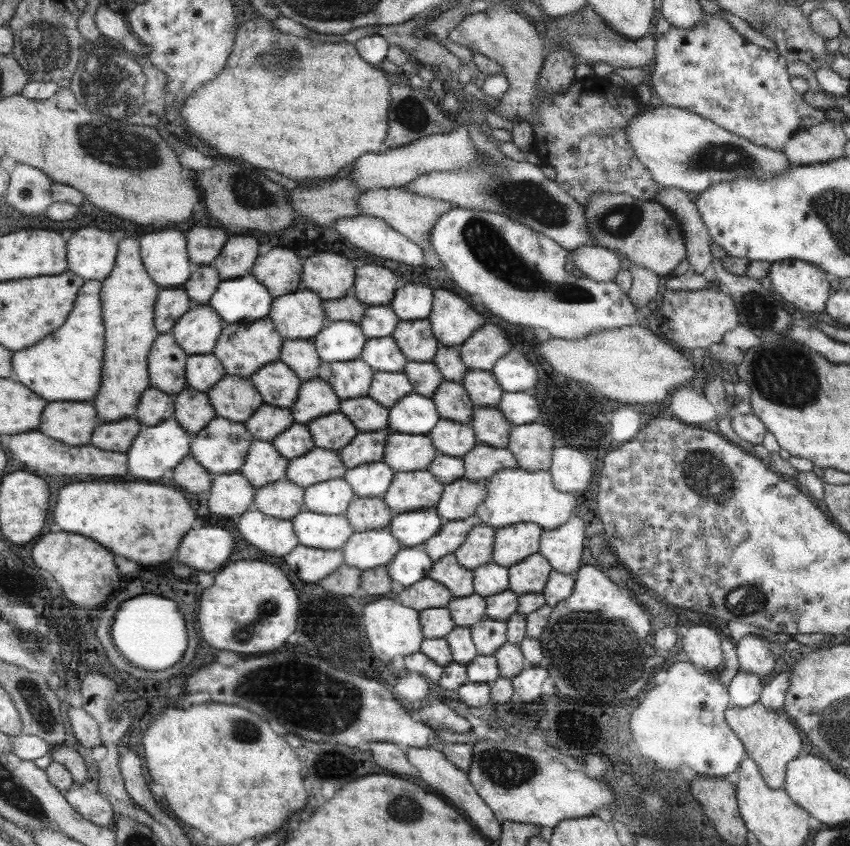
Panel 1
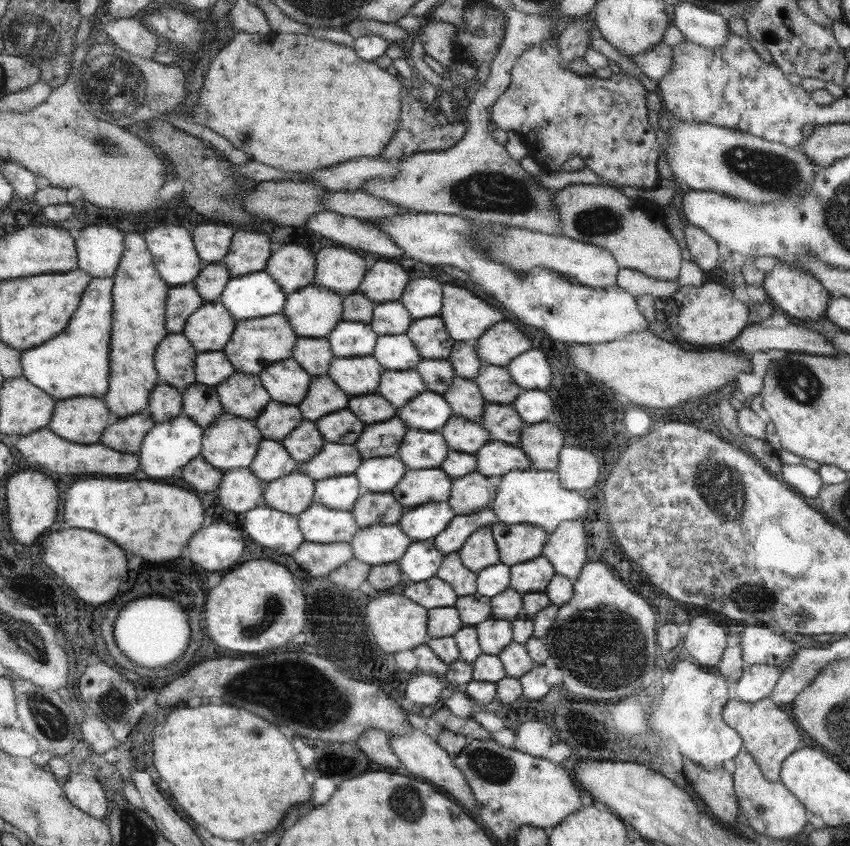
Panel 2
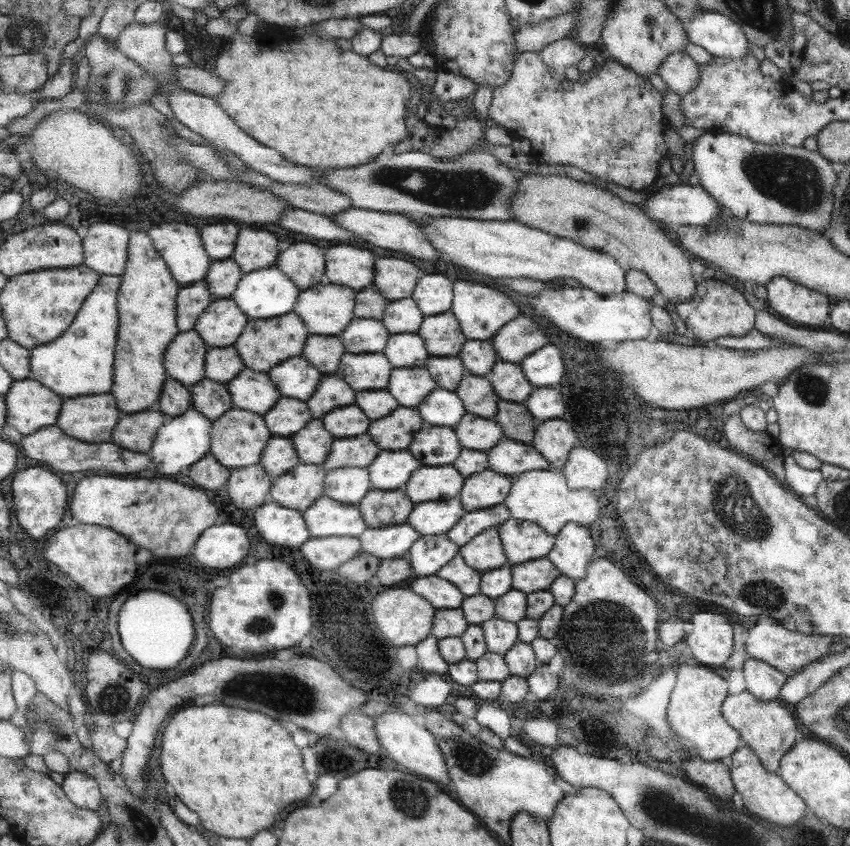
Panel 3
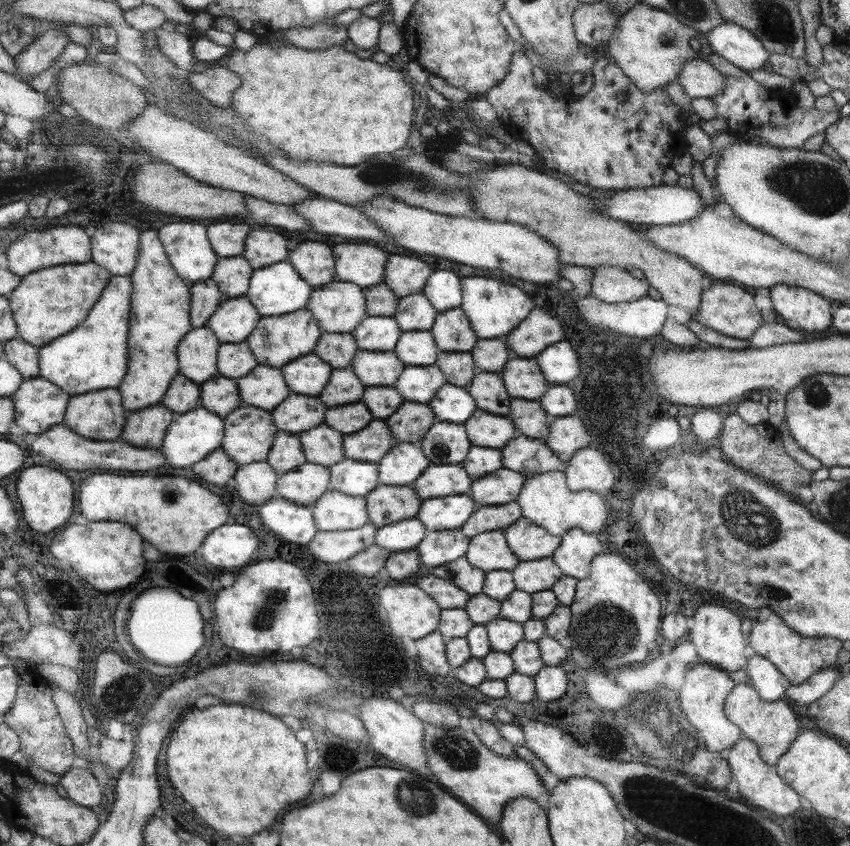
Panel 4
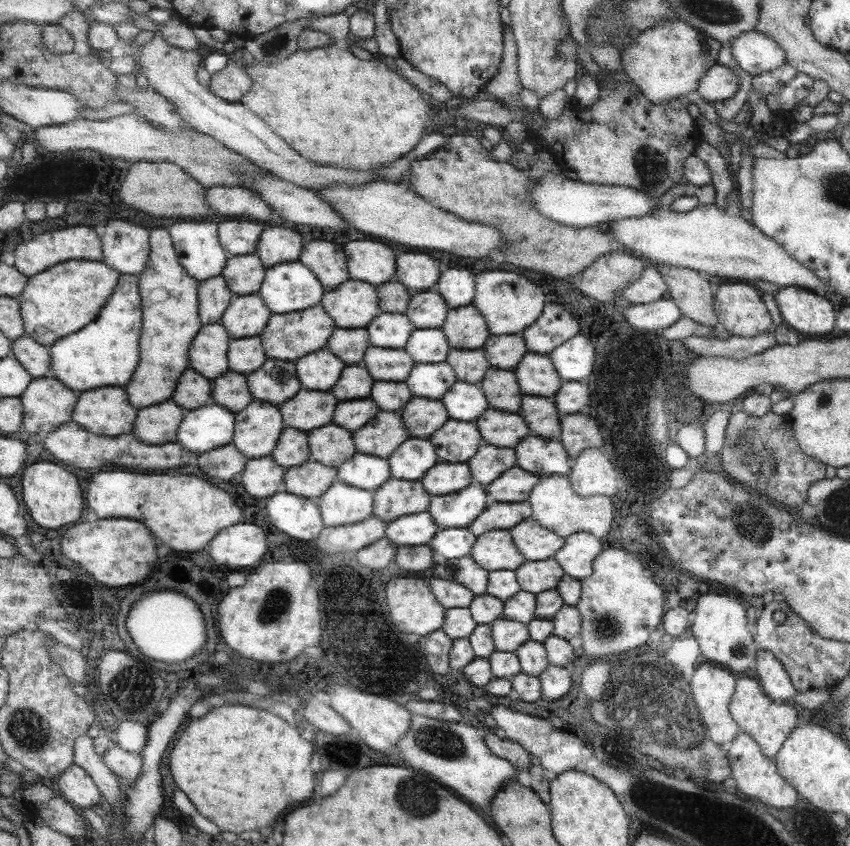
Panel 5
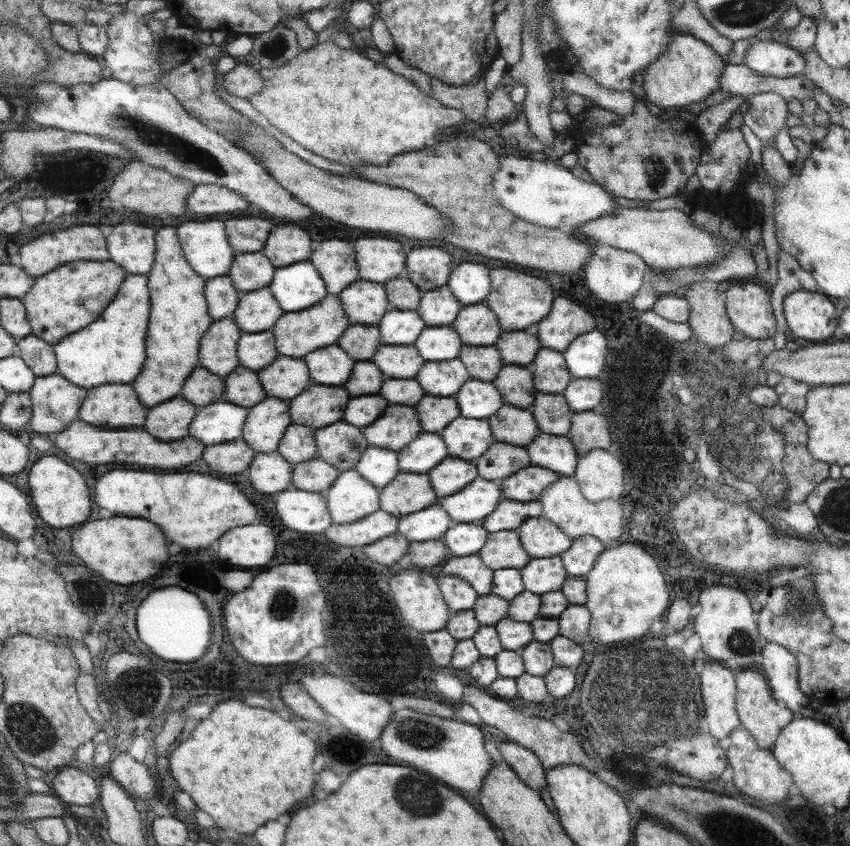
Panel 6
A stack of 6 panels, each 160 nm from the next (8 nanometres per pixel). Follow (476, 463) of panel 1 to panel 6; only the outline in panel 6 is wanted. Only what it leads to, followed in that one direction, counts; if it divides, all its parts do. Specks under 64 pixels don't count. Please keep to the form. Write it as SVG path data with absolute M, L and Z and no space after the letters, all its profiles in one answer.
M539 432L524 449L530 466L551 470L560 477L572 477L576 472L579 456L568 436Z

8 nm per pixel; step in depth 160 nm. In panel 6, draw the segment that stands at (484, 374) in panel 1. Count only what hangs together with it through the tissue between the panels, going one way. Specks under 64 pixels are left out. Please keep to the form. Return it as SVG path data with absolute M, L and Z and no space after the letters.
M540 347L530 365L537 392L545 394L563 393L573 376L568 370L564 354Z

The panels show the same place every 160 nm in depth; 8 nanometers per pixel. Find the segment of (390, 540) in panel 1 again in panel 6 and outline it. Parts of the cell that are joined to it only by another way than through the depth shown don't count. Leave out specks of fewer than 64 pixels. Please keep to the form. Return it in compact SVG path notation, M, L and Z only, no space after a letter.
M439 504L428 506L416 513L398 517L396 530L409 542L441 540L445 531L454 524Z

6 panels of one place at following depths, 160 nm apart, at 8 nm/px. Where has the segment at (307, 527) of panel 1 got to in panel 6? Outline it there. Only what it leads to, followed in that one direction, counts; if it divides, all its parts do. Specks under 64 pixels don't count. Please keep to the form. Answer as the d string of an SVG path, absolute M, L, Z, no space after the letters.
M357 470L342 472L326 493L327 504L337 524L351 524L380 509L380 491Z

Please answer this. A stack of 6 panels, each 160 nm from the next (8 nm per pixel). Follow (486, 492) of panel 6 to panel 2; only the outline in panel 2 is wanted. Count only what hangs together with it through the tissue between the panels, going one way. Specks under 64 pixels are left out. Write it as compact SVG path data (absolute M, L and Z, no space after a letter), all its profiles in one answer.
M447 501L429 503L407 509L397 525L412 542L421 542L437 537L456 515Z

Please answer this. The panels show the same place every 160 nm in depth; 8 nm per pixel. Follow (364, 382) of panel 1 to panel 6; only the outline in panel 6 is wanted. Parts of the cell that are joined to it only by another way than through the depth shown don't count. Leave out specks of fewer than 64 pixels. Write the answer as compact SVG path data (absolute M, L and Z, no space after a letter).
M381 344L370 360L389 379L413 379L425 361L413 345Z

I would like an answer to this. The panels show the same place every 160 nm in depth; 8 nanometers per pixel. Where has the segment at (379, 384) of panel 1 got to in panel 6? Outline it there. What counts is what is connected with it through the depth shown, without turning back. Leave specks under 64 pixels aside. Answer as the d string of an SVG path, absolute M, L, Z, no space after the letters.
M458 358L450 361L424 361L414 379L425 395L453 397L461 385L471 378Z

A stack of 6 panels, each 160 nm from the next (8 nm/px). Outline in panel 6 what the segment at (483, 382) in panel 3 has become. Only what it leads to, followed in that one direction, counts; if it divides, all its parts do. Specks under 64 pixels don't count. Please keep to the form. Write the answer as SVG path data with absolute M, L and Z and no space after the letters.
M503 364L492 382L502 394L505 404L526 410L533 405L538 393L532 371L527 370L526 366Z

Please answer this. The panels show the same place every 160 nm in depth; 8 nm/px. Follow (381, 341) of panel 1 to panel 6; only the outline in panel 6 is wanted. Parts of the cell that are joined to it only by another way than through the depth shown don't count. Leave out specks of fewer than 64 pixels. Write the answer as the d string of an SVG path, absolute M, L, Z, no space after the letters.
M451 325L426 326L418 340L412 344L425 361L457 359L463 342Z

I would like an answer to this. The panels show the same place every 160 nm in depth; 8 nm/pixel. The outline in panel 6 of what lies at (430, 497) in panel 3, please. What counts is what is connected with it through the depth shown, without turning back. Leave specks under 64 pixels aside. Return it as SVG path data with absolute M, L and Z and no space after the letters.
M445 457L427 474L437 498L449 497L476 480L477 468L469 460Z

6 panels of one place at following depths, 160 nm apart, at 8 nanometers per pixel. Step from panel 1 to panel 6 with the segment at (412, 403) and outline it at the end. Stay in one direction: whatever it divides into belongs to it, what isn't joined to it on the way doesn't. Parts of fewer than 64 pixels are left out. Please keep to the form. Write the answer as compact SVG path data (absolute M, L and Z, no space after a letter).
M470 378L453 396L458 402L460 416L487 419L493 417L505 404L502 394L493 382Z

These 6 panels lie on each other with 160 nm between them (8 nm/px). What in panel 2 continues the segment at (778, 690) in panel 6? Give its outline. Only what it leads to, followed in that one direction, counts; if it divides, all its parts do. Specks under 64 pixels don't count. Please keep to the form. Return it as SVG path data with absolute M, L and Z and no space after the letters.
M743 664L734 696L750 703L767 698L780 680L782 669L763 664Z

